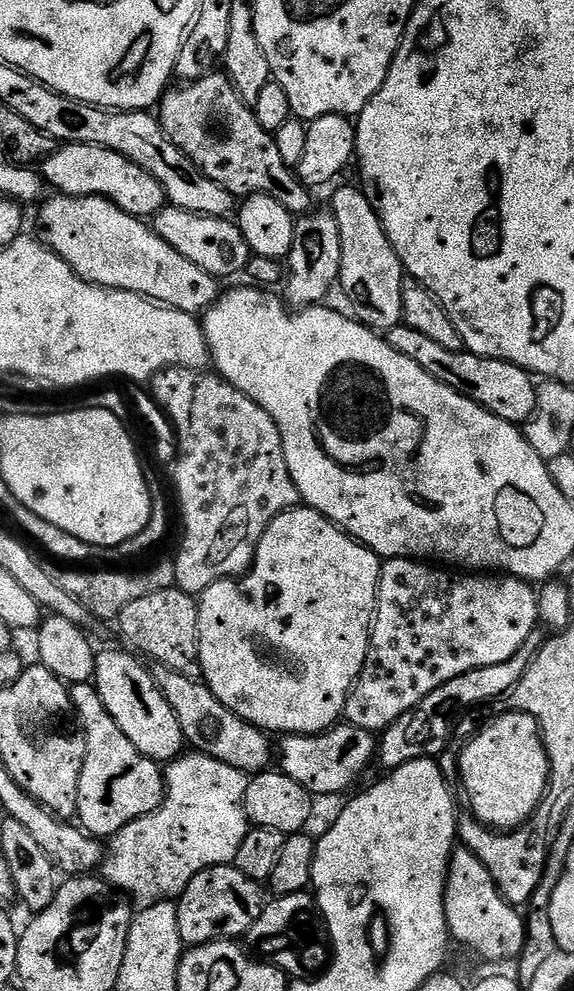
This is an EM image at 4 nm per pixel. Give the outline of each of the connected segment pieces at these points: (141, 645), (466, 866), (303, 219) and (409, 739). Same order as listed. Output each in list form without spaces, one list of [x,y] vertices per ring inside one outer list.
[[[175,586],[146,594],[121,610],[118,617],[120,632],[124,640],[137,653],[145,652],[149,661],[164,664],[170,670],[191,673],[197,667],[200,651],[198,650],[198,610],[197,597]]]
[[[463,846],[457,847],[448,864],[448,875],[444,881],[444,909],[448,934],[464,948],[469,948],[484,960],[515,961],[524,951],[525,917],[520,916],[515,907],[506,902],[498,890],[490,870],[470,854]]]
[[[319,210],[304,214],[296,220],[294,242],[286,257],[286,279],[283,281],[282,296],[293,309],[310,308],[325,303],[331,288],[337,287],[342,266],[342,238],[338,222],[331,211]]]
[[[540,630],[534,631],[530,634],[530,638],[526,638],[522,650],[514,654],[514,658],[498,662],[498,666],[482,666],[478,670],[458,674],[458,678],[450,678],[450,682],[438,686],[438,690],[426,694],[426,698],[422,698],[418,706],[402,714],[402,718],[398,718],[389,728],[379,733],[378,764],[381,764],[384,770],[391,770],[402,767],[408,760],[423,760],[432,754],[432,751],[436,751],[436,754],[443,753],[445,748],[440,740],[448,736],[448,719],[459,708],[472,708],[475,704],[484,704],[487,700],[498,699],[499,696],[507,697],[512,689],[518,686],[530,662],[536,657],[536,652],[545,642],[545,633]]]

